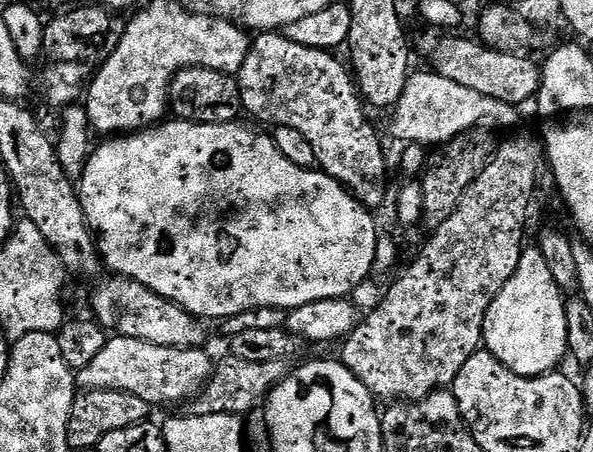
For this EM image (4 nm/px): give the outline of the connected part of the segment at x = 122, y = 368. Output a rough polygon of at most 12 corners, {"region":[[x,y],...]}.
{"region":[[112,335],[80,389],[147,405],[195,396],[203,348]]}

